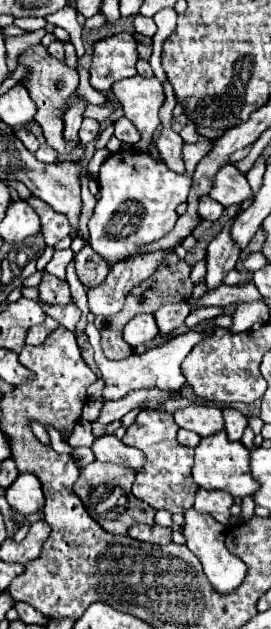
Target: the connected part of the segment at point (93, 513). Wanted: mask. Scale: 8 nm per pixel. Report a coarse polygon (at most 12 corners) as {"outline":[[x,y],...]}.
{"outline":[[94,461],[74,493],[108,533],[154,523],[134,499],[134,471]]}

